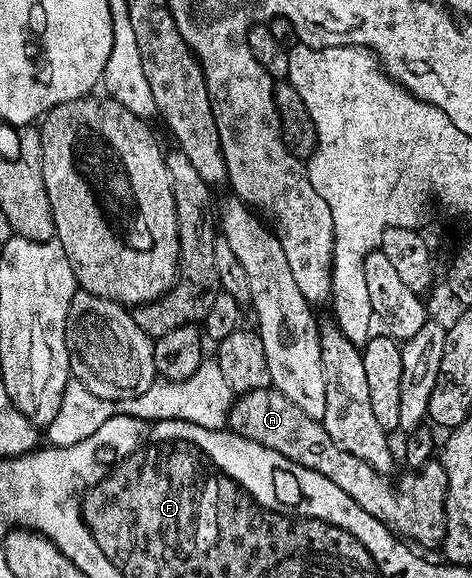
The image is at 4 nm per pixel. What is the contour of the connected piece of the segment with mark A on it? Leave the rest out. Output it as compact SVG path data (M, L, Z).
M273 388L237 395L230 408L228 426L233 433L272 452L280 452L280 456L304 468L312 468L312 472L320 472L320 476L328 476L328 480L332 480L336 488L344 488L344 492L348 492L348 496L352 496L352 500L356 500L364 512L376 516L395 535L409 540L415 547L423 546L418 547L423 551L437 551L441 547L446 531L448 496L448 474L444 472L441 461L425 462L413 472L406 472L410 474L404 475L395 486L389 486L386 483L387 475L373 470L367 462L360 460L360 456L344 452L344 448L340 448L340 444L328 436L319 419L300 412L300 408L296 408L288 396Z

